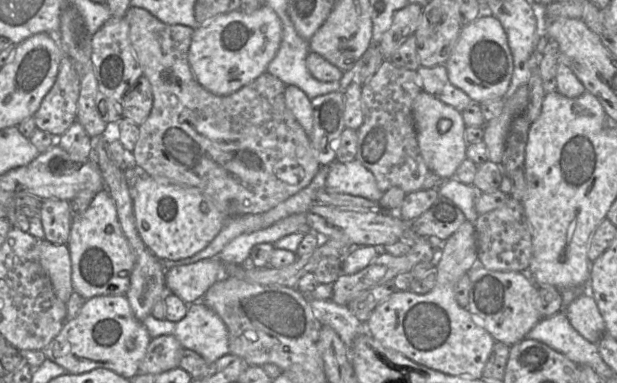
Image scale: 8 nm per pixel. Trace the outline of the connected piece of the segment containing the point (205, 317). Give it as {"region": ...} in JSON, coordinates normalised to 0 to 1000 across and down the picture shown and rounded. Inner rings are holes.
{"region":[[[327,783],[306,794],[303,820],[288,841],[279,841],[271,833],[258,836],[243,820],[230,843],[238,856],[245,883],[279,875],[293,896],[297,909],[313,914],[326,927],[337,953],[373,922],[366,849]]]}

